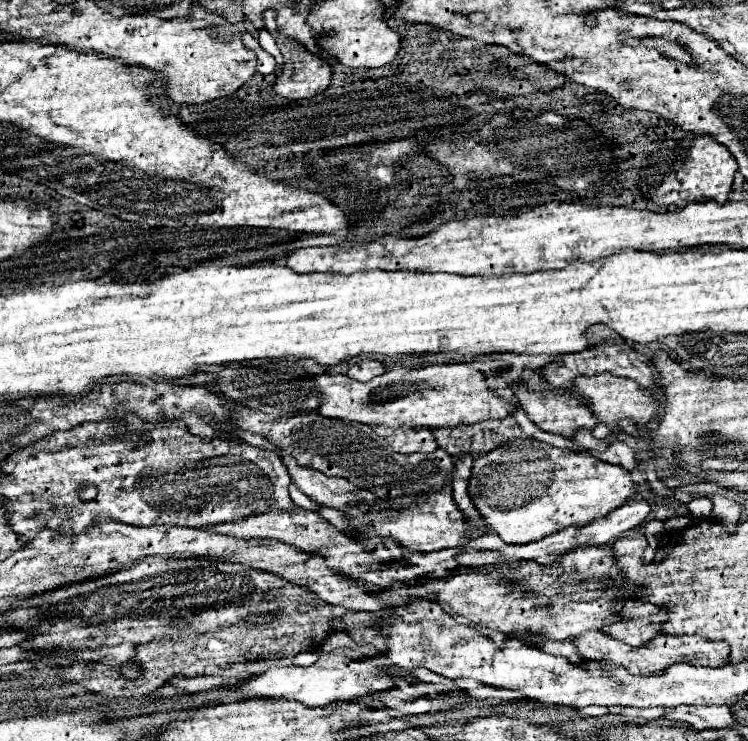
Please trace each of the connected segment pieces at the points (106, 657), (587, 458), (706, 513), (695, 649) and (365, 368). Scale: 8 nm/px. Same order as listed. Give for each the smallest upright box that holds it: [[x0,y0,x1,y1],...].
[[94,643,134,665],[468,447,638,545],[686,497,712,519],[572,631,728,675],[347,360,386,382]]

